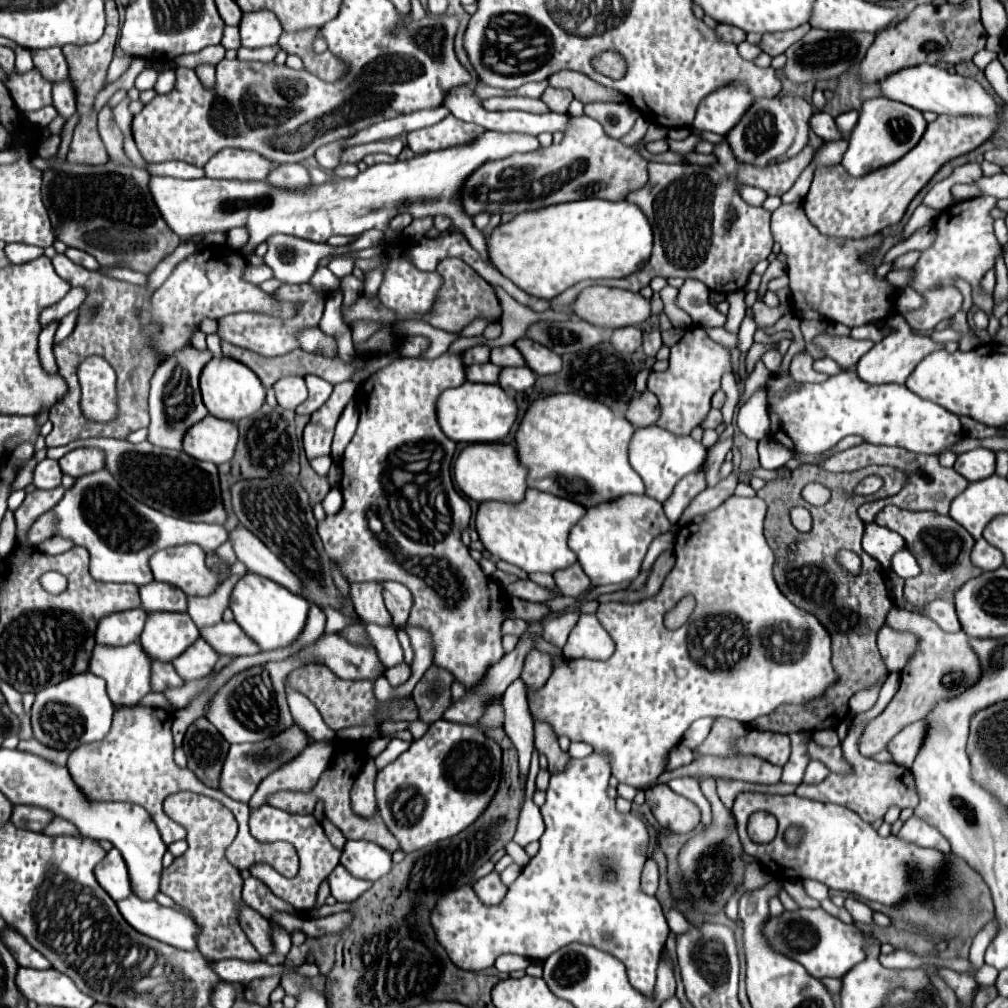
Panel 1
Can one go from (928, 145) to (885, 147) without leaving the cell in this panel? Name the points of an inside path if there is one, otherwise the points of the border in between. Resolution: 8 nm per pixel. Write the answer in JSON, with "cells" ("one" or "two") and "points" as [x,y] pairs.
{"cells":"two","points":[[860,178],[865,176],[865,174],[879,170],[879,168],[891,165],[893,162],[898,162],[907,152],[910,152],[917,146],[928,124]]}

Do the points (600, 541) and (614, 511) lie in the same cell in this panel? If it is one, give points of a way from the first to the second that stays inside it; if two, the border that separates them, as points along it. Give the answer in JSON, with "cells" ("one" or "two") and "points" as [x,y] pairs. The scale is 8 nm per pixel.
{"cells":"one","points":[[600,519]]}

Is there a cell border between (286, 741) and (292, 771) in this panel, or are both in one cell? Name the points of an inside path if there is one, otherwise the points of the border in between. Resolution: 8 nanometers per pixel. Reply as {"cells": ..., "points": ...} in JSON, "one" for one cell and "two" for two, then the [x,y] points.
{"cells":"two","points":[[268,773],[290,762],[308,745]]}

